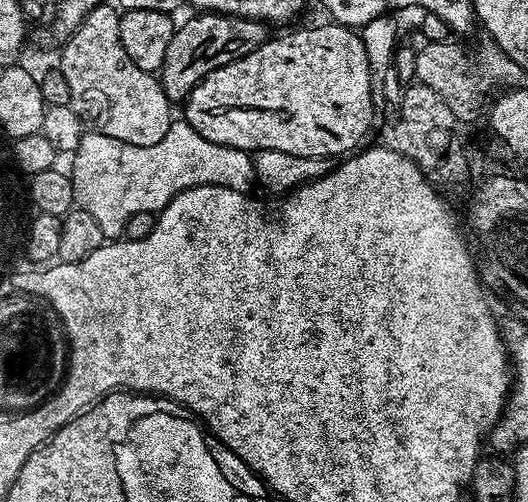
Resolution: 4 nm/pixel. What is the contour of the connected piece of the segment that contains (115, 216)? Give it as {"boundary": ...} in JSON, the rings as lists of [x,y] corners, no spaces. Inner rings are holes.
{"boundary":[[[173,121],[158,145],[145,147],[86,133],[71,159],[70,174],[79,210],[98,221],[98,229],[108,241],[123,236],[132,214],[159,213],[175,195],[191,187],[218,185],[248,193],[256,183],[256,164],[249,152],[206,141],[202,133],[183,121]]]}

